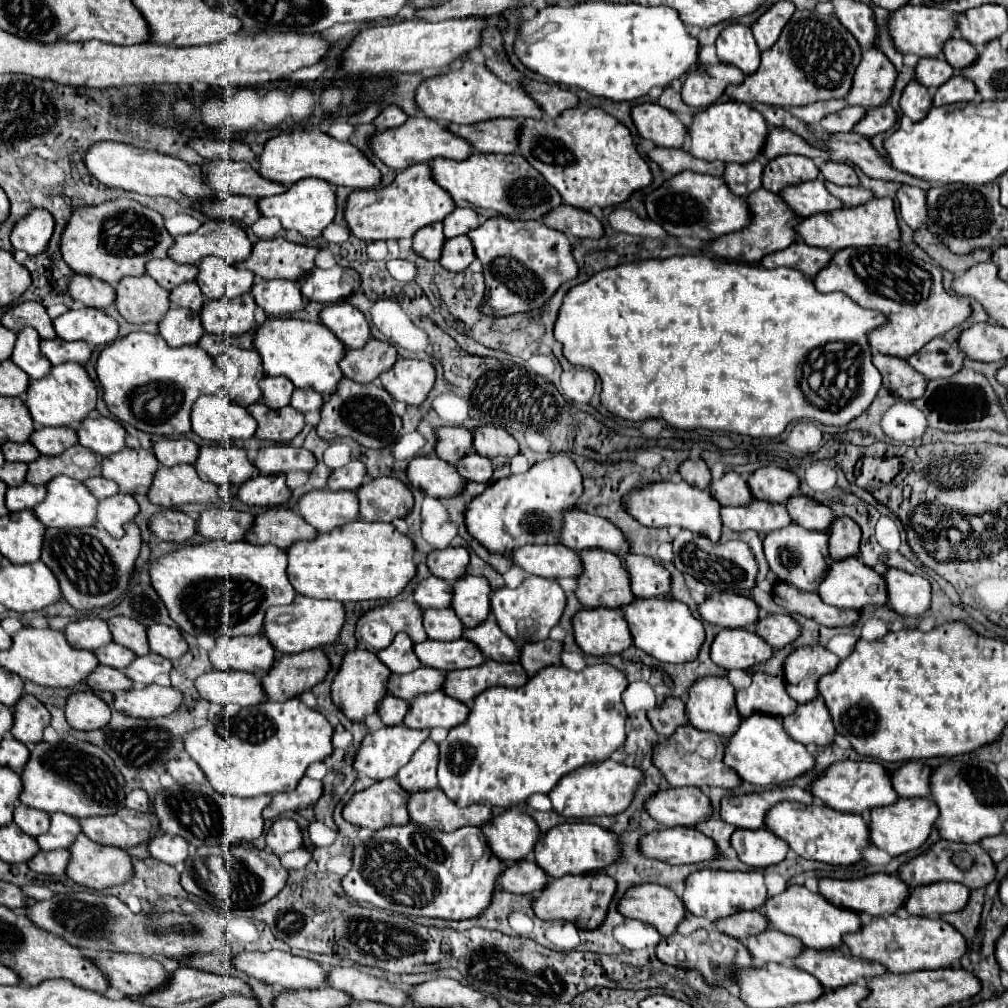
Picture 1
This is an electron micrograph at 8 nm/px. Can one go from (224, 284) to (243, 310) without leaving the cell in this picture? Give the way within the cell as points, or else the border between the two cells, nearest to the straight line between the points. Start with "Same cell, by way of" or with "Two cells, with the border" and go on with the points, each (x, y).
Two cells, with the border (205, 299), (222, 299), (223, 297), (235, 298), (250, 293)

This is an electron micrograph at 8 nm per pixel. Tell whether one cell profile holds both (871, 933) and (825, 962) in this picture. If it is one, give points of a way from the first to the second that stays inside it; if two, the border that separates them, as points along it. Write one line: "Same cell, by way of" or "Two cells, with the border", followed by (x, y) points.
Two cells, with the border (843, 949), (846, 949), (851, 955), (854, 955), (855, 957), (860, 957), (861, 959), (877, 961), (877, 963), (882, 963), (888, 970)

